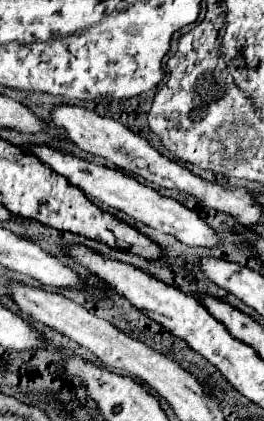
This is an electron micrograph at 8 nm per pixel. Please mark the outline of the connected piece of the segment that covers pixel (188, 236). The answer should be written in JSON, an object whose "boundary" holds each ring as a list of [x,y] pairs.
{"boundary":[[[36,146],[28,152],[38,156],[54,172],[68,178],[70,184],[80,186],[80,190],[84,194],[98,198],[106,206],[122,210],[130,218],[154,228],[154,230],[172,234],[174,238],[178,238],[186,246],[198,246],[198,248],[216,248],[216,246],[220,246],[220,238],[216,236],[214,228],[210,228],[196,212],[188,210],[186,206],[182,206],[180,202],[176,202],[172,198],[166,198],[166,196],[158,194],[154,188],[148,188],[148,186],[140,184],[136,178],[132,178],[128,174],[122,174],[122,172],[106,168],[106,166],[98,166],[94,162],[86,162],[86,160],[82,160],[78,156],[72,156],[72,154],[62,154],[60,150],[54,150],[50,146]]]}

